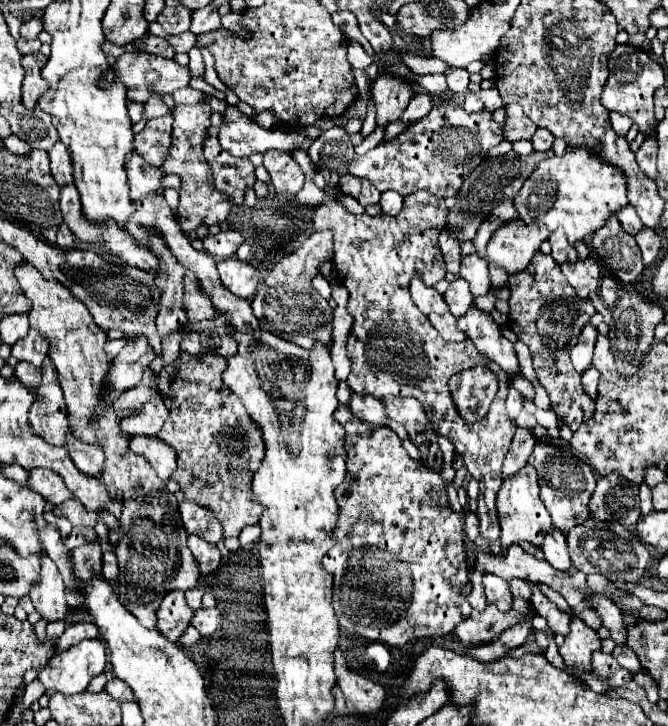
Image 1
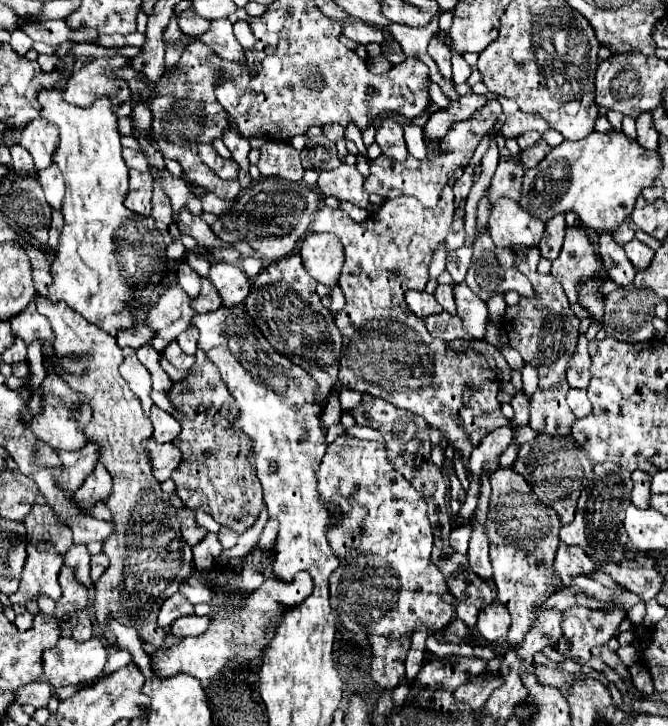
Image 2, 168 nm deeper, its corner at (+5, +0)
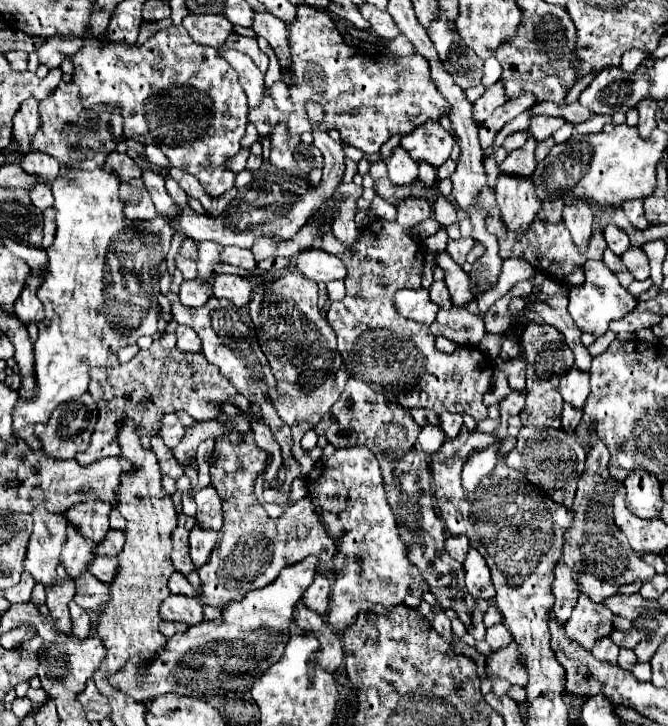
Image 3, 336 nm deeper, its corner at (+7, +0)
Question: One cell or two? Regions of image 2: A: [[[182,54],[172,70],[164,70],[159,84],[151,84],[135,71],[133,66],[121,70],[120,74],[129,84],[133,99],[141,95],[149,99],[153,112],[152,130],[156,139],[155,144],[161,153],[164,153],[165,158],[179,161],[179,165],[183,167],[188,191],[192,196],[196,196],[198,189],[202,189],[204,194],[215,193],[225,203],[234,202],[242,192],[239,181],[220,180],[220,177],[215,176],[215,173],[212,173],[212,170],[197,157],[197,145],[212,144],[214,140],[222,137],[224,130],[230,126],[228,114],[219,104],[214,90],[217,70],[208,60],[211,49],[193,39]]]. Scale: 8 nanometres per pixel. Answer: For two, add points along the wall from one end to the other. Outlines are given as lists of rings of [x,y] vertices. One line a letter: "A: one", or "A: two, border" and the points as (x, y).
A: one

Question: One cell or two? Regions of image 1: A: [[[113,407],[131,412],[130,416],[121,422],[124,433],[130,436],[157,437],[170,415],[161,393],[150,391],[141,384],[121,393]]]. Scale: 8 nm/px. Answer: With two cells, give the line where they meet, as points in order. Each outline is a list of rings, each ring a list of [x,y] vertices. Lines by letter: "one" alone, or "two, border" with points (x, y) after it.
A: one

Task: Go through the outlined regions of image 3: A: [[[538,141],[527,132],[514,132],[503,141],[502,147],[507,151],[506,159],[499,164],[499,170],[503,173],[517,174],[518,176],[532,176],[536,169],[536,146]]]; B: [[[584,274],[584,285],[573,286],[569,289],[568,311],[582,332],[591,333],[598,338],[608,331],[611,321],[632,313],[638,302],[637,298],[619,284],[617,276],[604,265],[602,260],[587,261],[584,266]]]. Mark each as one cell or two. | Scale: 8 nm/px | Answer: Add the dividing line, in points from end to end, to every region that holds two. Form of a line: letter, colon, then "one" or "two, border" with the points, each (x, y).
A: two, border (527, 132), (525, 142), (508, 153)
B: one

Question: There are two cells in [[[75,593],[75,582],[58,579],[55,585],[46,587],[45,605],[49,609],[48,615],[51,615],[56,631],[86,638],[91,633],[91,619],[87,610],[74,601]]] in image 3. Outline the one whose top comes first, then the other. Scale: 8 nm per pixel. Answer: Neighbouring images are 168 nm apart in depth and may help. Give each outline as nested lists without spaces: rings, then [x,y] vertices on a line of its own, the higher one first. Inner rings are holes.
[[[58,579],[55,585],[46,587],[45,605],[49,609],[51,620],[56,628],[63,634],[72,634],[72,622],[68,604],[74,600],[76,583],[70,579]]]
[[[71,600],[68,609],[72,622],[72,634],[78,638],[86,638],[91,633],[91,619],[86,609],[77,605],[77,602]]]

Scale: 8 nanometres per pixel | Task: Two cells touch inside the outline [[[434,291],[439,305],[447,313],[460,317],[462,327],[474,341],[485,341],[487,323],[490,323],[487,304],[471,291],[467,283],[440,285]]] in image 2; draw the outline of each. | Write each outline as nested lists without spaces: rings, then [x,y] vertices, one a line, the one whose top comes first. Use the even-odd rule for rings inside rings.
[[[467,283],[454,284],[453,294],[457,304],[457,316],[462,327],[474,341],[485,341],[487,323],[490,323],[487,304],[471,291]]]
[[[440,285],[437,286],[437,290],[434,291],[434,296],[439,305],[443,307],[447,313],[457,316],[457,304],[455,301],[455,294],[453,294],[453,286],[451,285]]]

